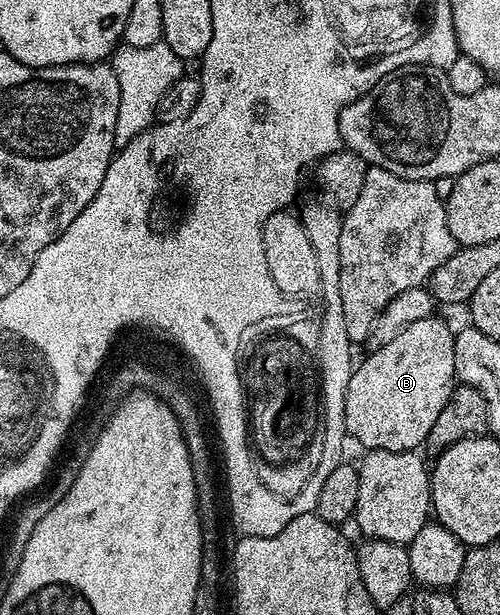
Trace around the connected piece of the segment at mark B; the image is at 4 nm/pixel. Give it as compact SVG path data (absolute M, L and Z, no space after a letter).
M440 315L419 319L403 327L391 343L383 343L383 347L372 350L368 354L370 357L354 368L345 388L345 432L362 445L362 450L417 451L428 442L431 427L435 427L439 411L447 407L447 399L451 399L457 381L454 336L454 330L449 330L448 323Z

